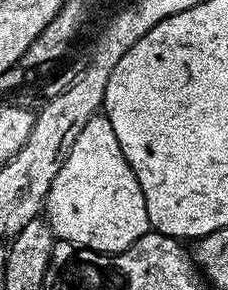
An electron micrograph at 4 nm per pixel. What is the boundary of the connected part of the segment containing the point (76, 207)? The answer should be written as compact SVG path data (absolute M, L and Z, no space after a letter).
M104 114L93 116L75 138L75 146L55 174L45 196L43 216L48 220L57 240L66 240L78 244L80 248L90 248L92 252L106 254L127 250L136 240L143 238L145 232L150 231L143 190L119 146L119 138L115 138L115 130L111 130L108 116Z

